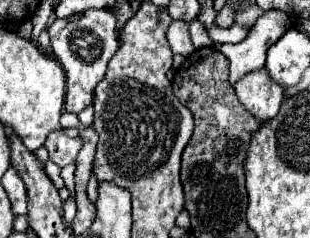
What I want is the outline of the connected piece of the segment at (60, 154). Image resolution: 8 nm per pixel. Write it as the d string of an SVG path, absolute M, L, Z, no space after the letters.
M52 132L46 138L44 146L48 148L52 162L56 162L58 166L66 166L66 164L76 160L76 156L80 152L80 146L82 146L82 140L80 138L72 140L72 138L64 136L62 132Z

